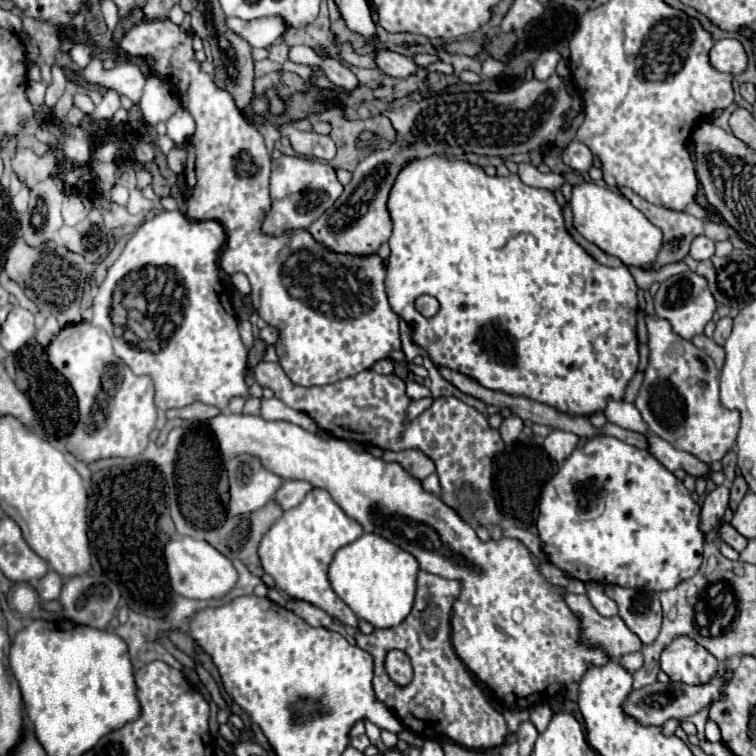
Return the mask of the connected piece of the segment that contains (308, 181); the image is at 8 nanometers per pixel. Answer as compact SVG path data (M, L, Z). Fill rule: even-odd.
M281 156L271 166L271 214L263 222L263 232L283 234L291 228L309 228L333 202L341 196L343 186L337 180L335 168L319 160L295 160L295 156Z

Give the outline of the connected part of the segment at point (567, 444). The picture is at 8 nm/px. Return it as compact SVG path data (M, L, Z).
M553 430L547 438L545 438L545 450L547 454L557 462L557 464L563 464L563 460L575 450L579 442L579 436L577 434L571 434L571 432L565 432L565 430Z

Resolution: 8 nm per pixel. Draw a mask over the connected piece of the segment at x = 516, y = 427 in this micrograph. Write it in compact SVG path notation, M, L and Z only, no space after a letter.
M515 414L509 416L509 418L505 418L503 424L499 426L499 434L501 434L501 438L503 438L505 444L515 442L517 436L521 434L521 430L523 430L523 420L519 416L515 416Z

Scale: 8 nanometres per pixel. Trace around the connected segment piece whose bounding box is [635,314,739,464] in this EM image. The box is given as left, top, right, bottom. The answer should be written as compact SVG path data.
M645 314L645 322L649 330L649 366L645 370L645 380L639 396L635 400L637 410L649 424L649 430L667 440L673 448L689 452L707 464L721 460L735 446L739 432L739 412L727 410L719 402L719 370L715 368L715 362L703 350L695 348L689 340L679 338L679 334L673 332L667 320L655 314Z

